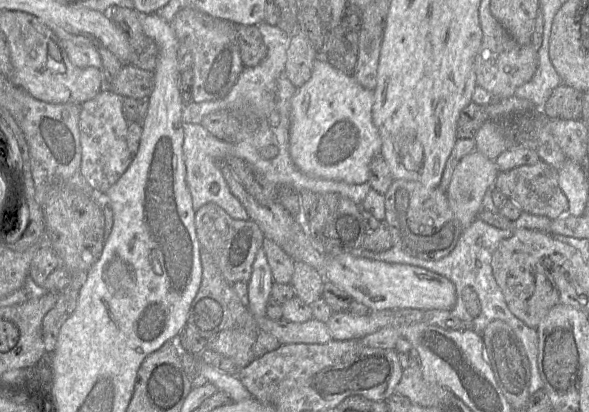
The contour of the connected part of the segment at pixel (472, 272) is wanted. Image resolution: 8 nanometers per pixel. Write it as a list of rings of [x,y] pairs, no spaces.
[[[476,219],[469,227],[462,231],[453,251],[446,257],[437,261],[426,261],[409,256],[394,246],[384,252],[372,252],[361,248],[353,251],[352,254],[357,257],[370,260],[382,261],[386,263],[407,264],[435,272],[449,279],[455,285],[456,294],[462,294],[465,301],[469,297],[468,294],[472,294],[473,291],[477,295],[480,303],[480,313],[478,316],[472,316],[472,314],[469,313],[468,309],[465,307],[462,299],[459,298],[457,298],[457,301],[450,312],[460,320],[470,322],[473,325],[474,331],[479,335],[481,335],[486,326],[494,320],[502,320],[512,328],[518,339],[521,341],[530,363],[531,376],[528,391],[529,395],[531,395],[537,390],[543,389],[543,381],[540,377],[538,368],[538,334],[536,329],[526,325],[510,311],[505,301],[503,292],[493,275],[491,266],[493,254],[498,248],[500,242],[511,237],[516,231],[513,229],[507,230],[509,231],[506,232],[505,229],[497,228]]]

